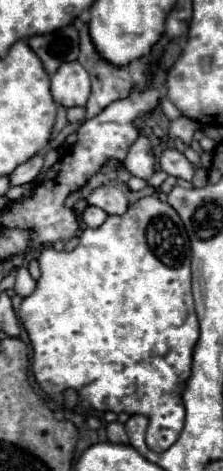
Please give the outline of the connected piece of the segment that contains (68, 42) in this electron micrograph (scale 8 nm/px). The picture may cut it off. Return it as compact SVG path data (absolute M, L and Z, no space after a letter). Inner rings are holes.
M69 25L57 33L29 37L27 45L43 61L45 71L49 75L53 75L53 71L57 71L57 67L61 63L77 59L77 55L79 55L79 33L75 31L73 25Z

